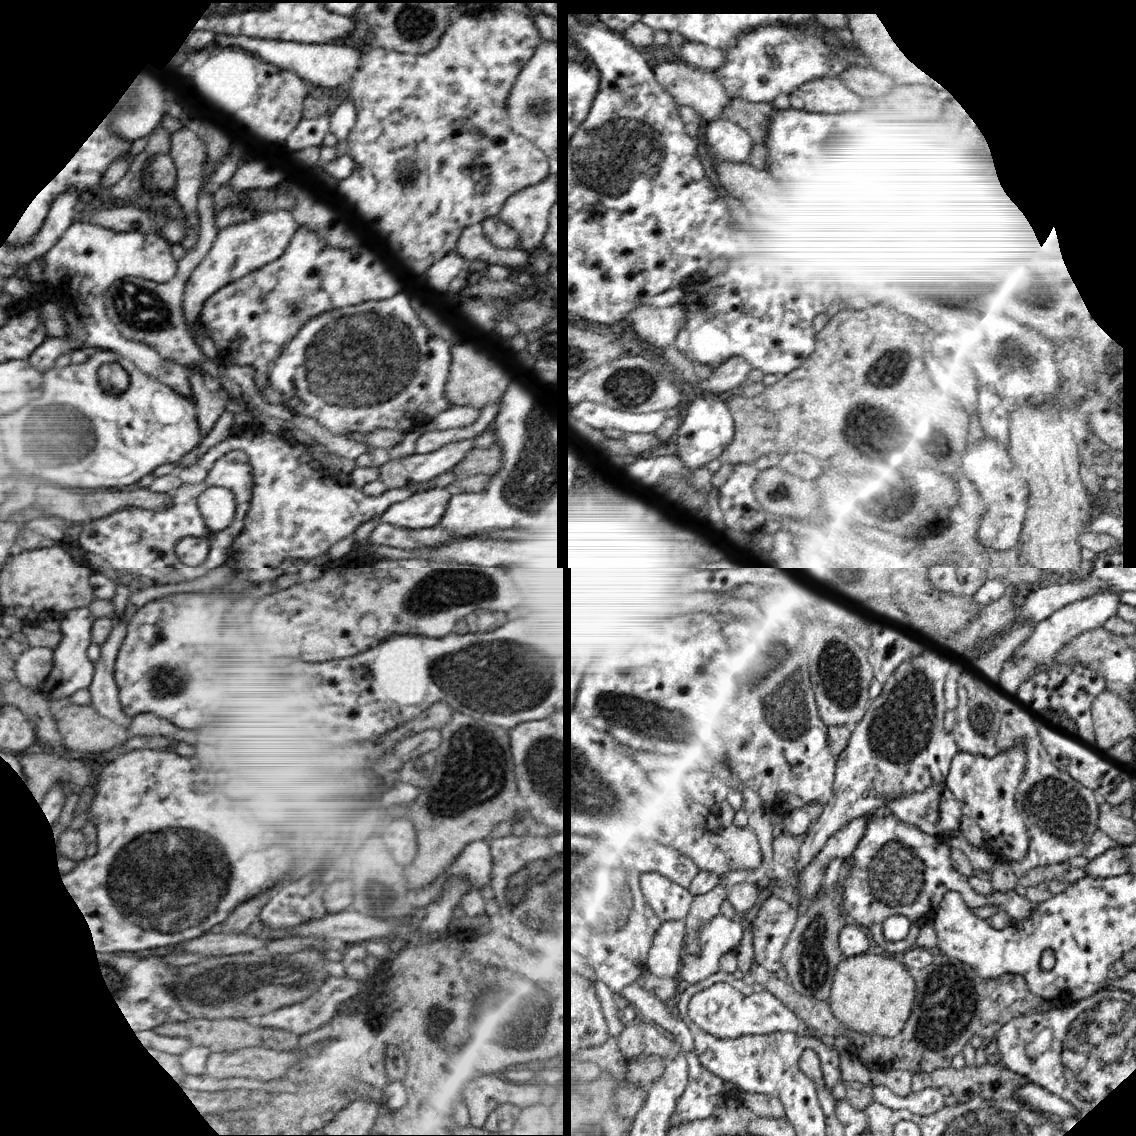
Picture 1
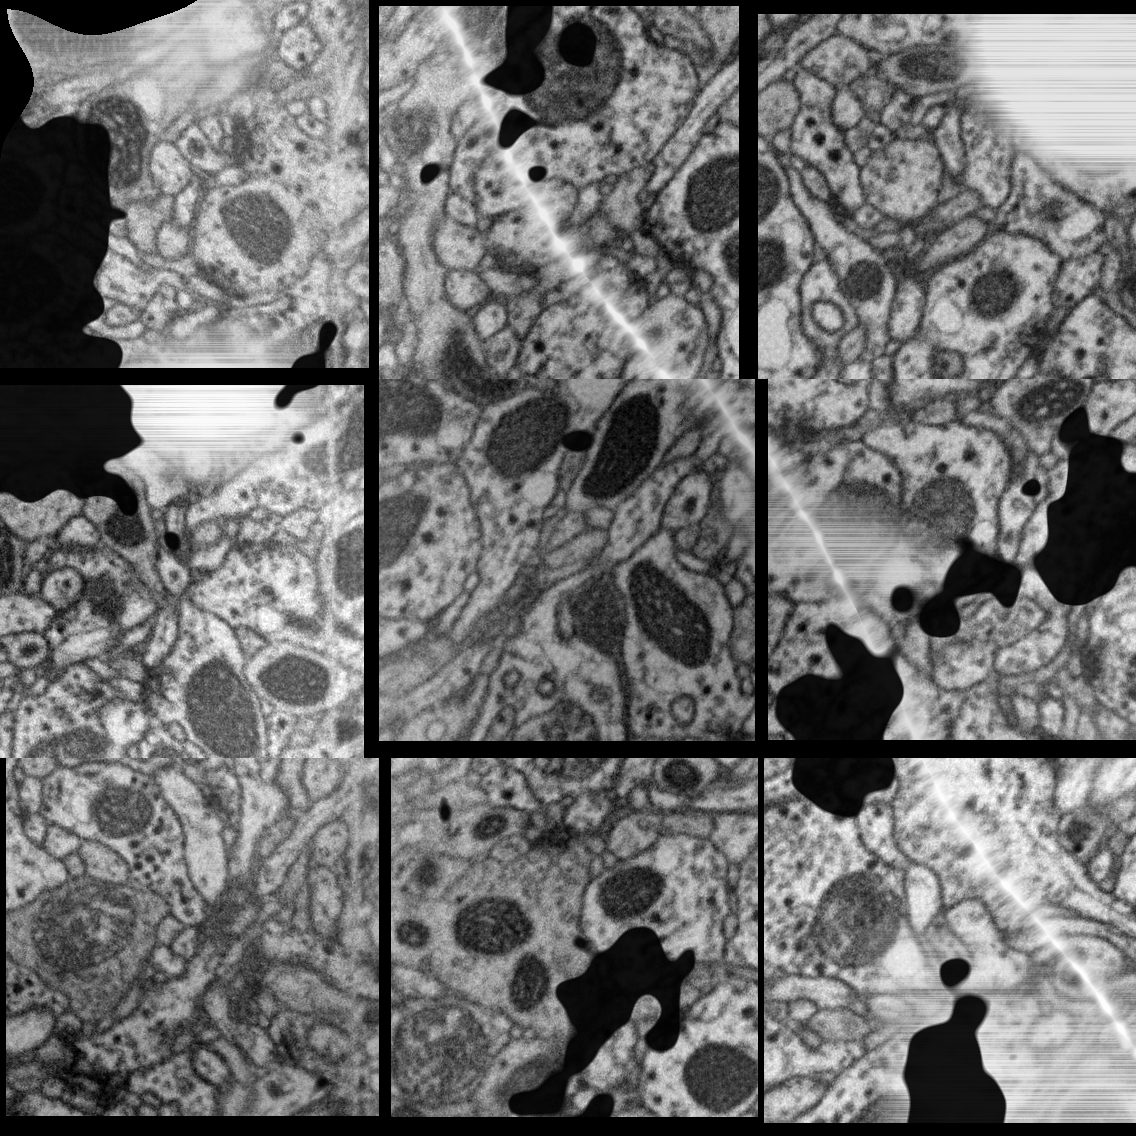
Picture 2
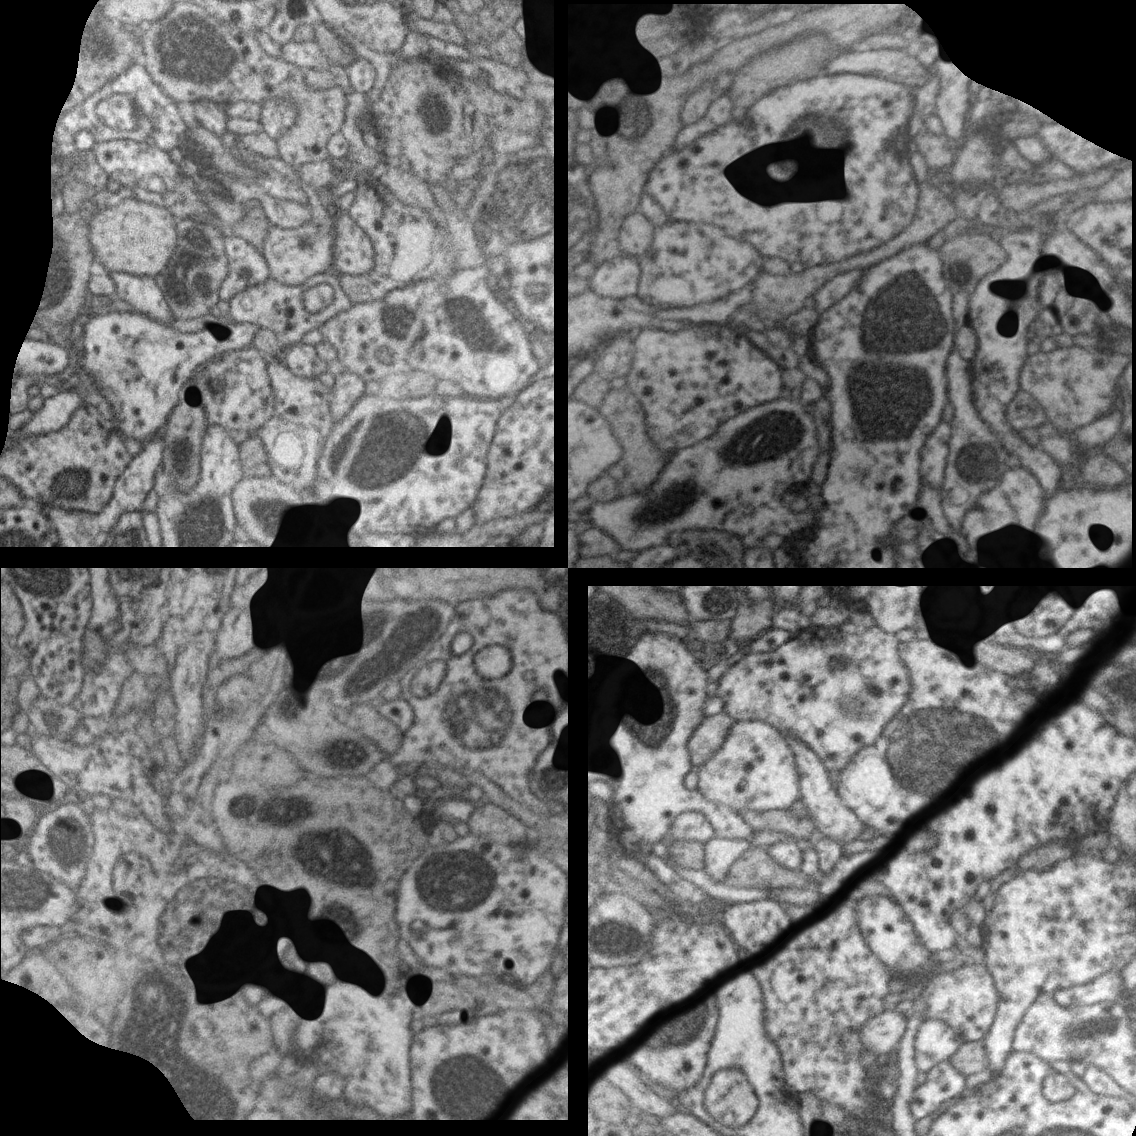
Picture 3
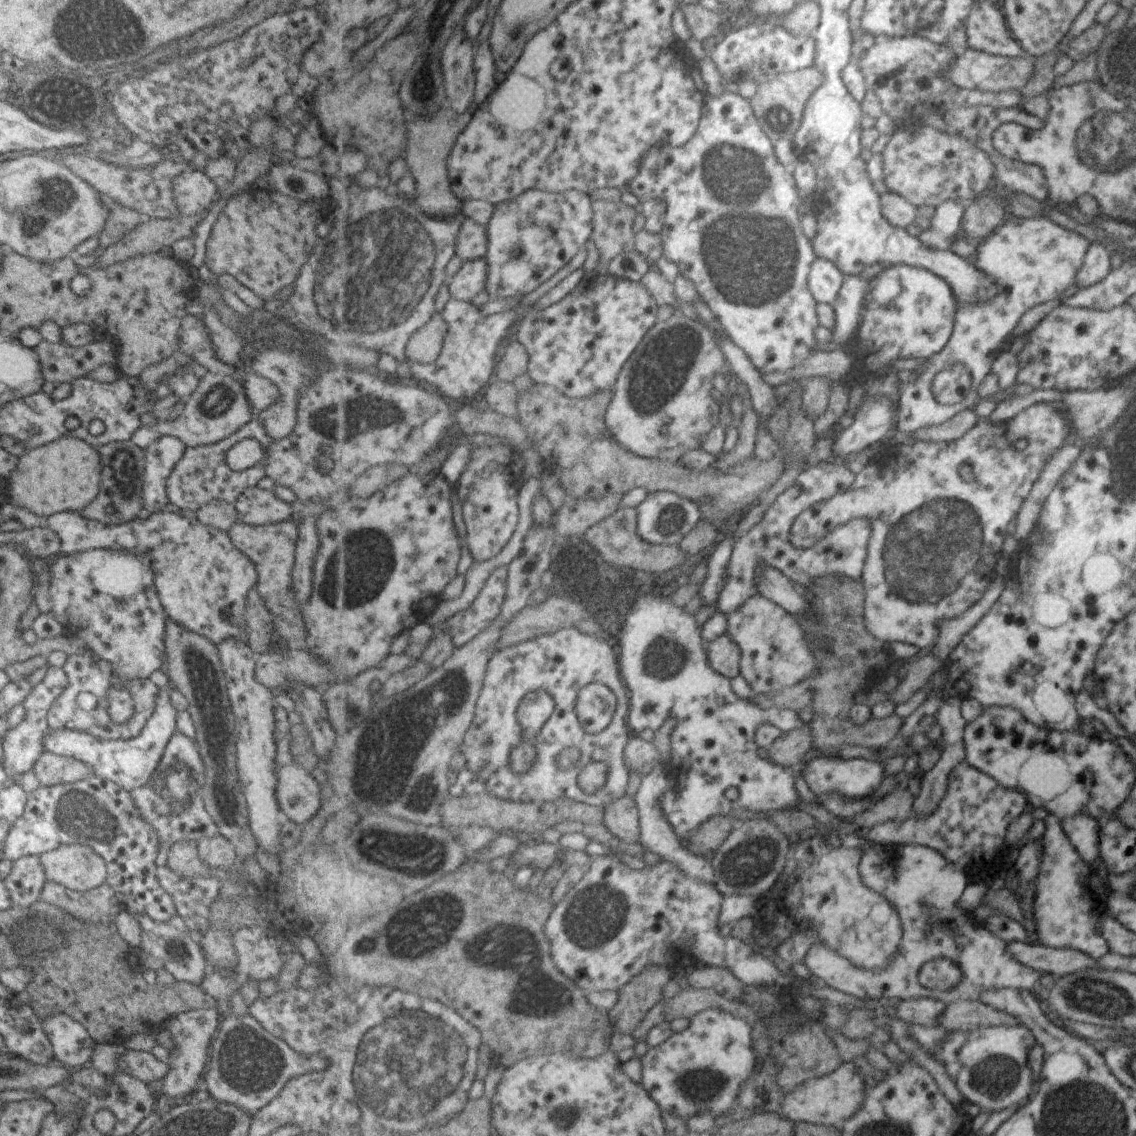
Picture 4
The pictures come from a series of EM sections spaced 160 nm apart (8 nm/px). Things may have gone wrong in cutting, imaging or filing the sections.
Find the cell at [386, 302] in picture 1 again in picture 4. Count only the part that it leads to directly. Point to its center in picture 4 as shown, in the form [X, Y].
[843, 553]

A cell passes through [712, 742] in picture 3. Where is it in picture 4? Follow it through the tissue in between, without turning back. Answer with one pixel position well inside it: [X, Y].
[724, 655]

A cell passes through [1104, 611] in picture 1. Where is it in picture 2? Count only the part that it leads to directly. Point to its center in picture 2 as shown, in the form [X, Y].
[205, 858]

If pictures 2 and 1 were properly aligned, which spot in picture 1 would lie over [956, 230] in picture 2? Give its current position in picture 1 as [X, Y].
[37, 508]

